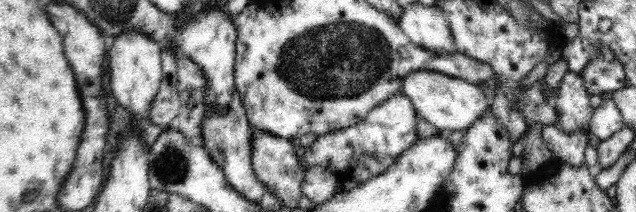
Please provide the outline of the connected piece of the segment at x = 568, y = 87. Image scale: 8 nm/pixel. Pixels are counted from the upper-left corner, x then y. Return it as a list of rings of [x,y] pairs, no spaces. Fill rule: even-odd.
[[[569,71],[559,84],[559,98],[553,105],[555,122],[552,124],[563,134],[582,132],[587,139],[586,145],[599,148],[602,140],[591,131],[591,118],[595,107],[591,105],[591,93],[585,87],[583,73]]]

